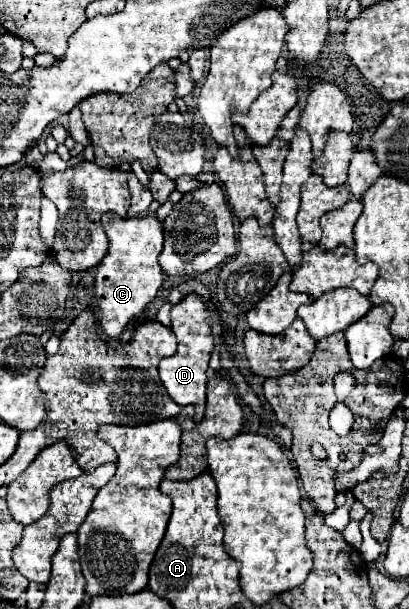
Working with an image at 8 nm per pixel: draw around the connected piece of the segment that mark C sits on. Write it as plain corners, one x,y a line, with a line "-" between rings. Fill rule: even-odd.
103,214
101,224
109,238
109,250
101,264
95,268
95,296
99,304
99,326
109,338
119,338
129,326
131,318
147,308
155,298
163,270
157,262
163,250
163,226
157,218
113,218

